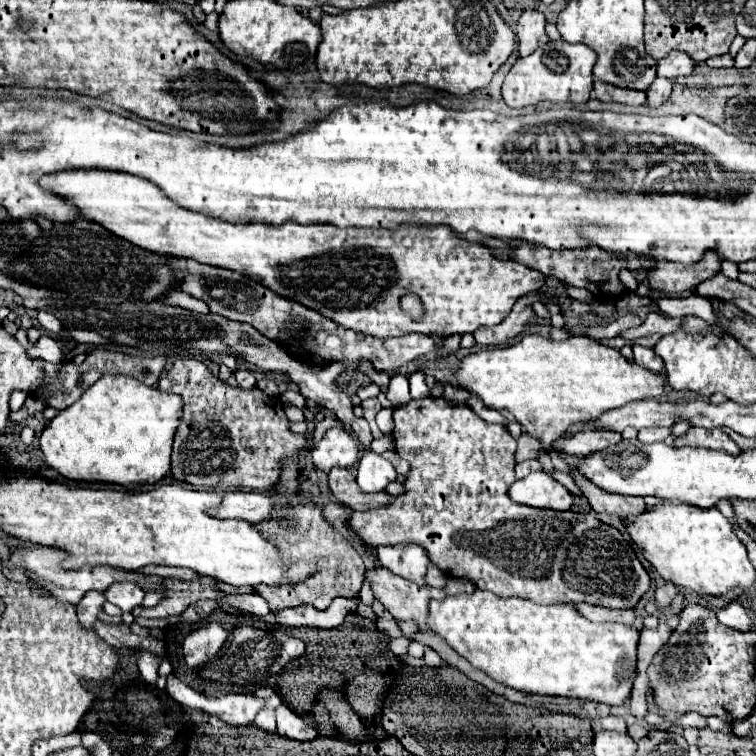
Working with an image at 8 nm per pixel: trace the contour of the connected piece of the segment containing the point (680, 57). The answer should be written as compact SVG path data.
M672 50L666 58L658 60L658 76L662 78L678 78L678 76L690 76L696 62L680 50Z

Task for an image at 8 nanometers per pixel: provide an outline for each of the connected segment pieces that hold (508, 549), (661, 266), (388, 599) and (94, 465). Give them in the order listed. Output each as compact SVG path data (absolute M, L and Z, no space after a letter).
M432 396L410 400L406 406L400 406L394 410L394 422L396 422L396 430L392 432L394 436L394 444L396 444L396 452L400 454L400 458L404 458L410 464L410 472L406 476L404 482L404 494L394 496L390 500L388 506L382 508L374 508L374 510L366 510L366 512L352 512L350 516L350 526L352 530L372 548L378 546L390 546L390 544L402 544L402 542L414 542L420 544L428 558L448 576L456 576L456 578L466 578L470 582L476 584L476 588L480 590L490 590L498 596L518 596L518 598L526 598L526 600L534 600L538 604L558 604L558 602L570 602L570 604L578 604L578 602L588 602L588 604L596 604L596 606L604 606L604 608L634 608L638 604L638 600L648 592L650 588L650 576L644 570L644 566L640 564L640 560L636 558L632 546L624 540L624 536L600 522L598 518L594 518L592 514L582 514L582 512L558 512L558 510L542 510L542 508L532 508L532 506L524 506L518 504L514 500L510 500L508 496L508 488L510 484L516 480L514 474L514 452L516 452L516 440L510 436L508 428L502 424L488 424L482 418L478 418L466 404L452 404L448 400L442 398L434 398Z
M708 252L700 262L688 266L680 262L656 262L656 268L648 270L650 288L662 296L676 296L686 290L696 290L698 284L720 272L720 262L722 256L716 252Z
M376 566L366 570L364 576L374 592L374 598L396 618L396 620L416 620L420 632L430 632L426 626L430 590L414 582L390 574L386 568Z
M106 374L80 400L42 430L40 448L46 462L64 478L108 484L156 484L170 470L172 440L182 418L182 398L146 386L132 376Z

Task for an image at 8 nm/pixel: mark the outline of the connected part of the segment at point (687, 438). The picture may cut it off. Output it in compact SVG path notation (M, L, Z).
M690 428L684 436L678 436L674 440L674 446L680 448L682 444L692 446L692 448L714 448L714 450L724 450L728 454L738 454L740 448L730 440L728 434L722 430L706 430L706 428Z

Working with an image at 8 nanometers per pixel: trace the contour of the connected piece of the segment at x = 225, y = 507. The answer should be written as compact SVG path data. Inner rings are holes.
M232 490L232 492L224 492L222 504L214 508L214 516L224 520L236 518L246 522L262 522L270 516L272 508L274 508L274 500L270 494Z

